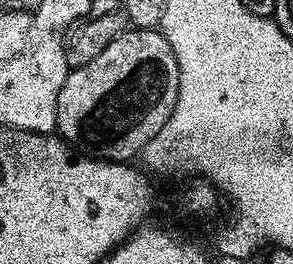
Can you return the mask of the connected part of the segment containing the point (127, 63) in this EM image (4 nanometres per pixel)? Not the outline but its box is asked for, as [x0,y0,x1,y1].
[55,27,178,162]

